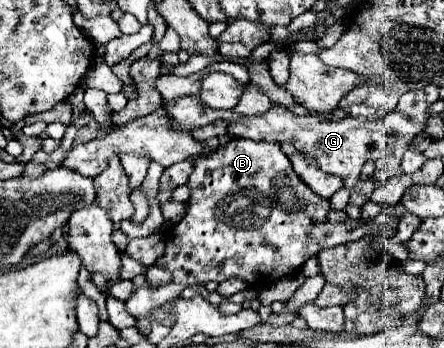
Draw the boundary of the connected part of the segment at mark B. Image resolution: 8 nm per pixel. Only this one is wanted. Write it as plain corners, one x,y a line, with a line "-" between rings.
232,140
224,146
218,146
208,156
192,156
194,170
188,179
190,188
189,208
186,216
178,224
178,244
174,244
174,235
165,236
164,256
156,260
158,268
164,268
172,274
172,280
159,288
138,288
126,301
126,310
132,316
140,318
146,316
150,310
164,306
180,296
180,292
192,284
206,284
210,280
224,282
228,278
242,278
248,284
256,284
262,280
264,268
264,282
280,280
316,256
322,248
346,244
358,240
362,236
384,236
392,238
396,228
376,226
364,223
362,220
350,220
346,212
332,212
328,208
328,200
322,200
314,194
308,184
294,172
288,156
280,150
278,142
254,142
254,140

